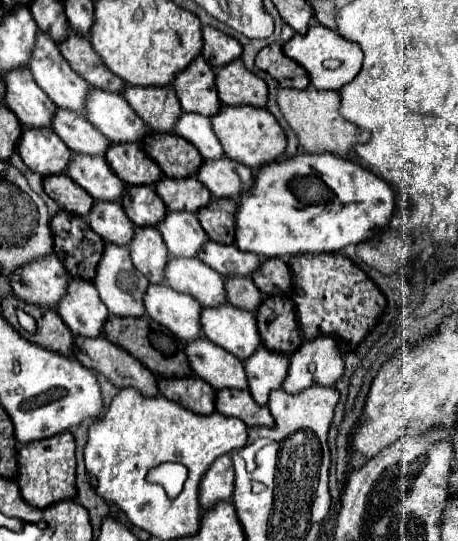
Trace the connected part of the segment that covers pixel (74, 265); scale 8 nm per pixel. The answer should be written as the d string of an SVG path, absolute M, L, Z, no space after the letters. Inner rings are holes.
M58 210L50 220L50 228L54 234L54 252L64 262L68 274L92 278L104 252L104 240L88 226L88 220Z

